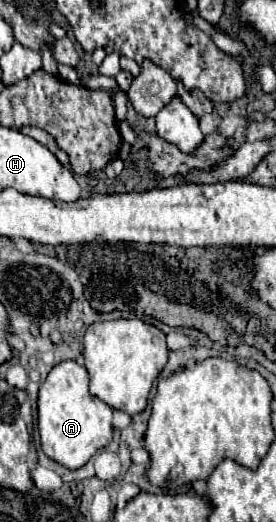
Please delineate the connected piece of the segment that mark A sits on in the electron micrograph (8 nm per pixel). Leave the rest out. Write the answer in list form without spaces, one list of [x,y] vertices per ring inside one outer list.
[[[75,360],[59,362],[39,388],[37,400],[37,426],[43,452],[57,464],[77,470],[89,462],[89,458],[111,442],[113,410],[99,398],[89,394],[89,376]]]

